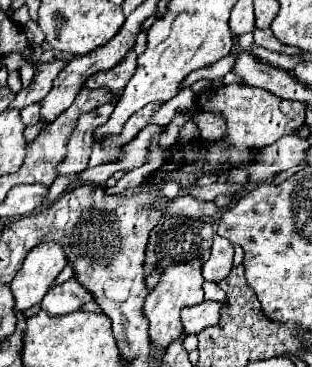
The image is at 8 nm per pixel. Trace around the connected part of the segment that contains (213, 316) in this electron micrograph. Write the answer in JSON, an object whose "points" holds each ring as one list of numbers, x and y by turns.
{"points":[[202,301,200,305,182,309,182,323,186,333,200,333,202,329,216,325,220,317,220,303]]}

